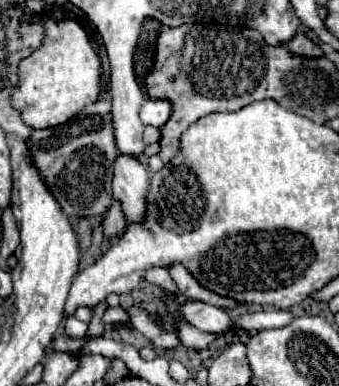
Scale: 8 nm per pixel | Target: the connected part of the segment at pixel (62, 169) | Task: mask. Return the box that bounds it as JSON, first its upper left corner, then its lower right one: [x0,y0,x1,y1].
[26,101,118,217]

